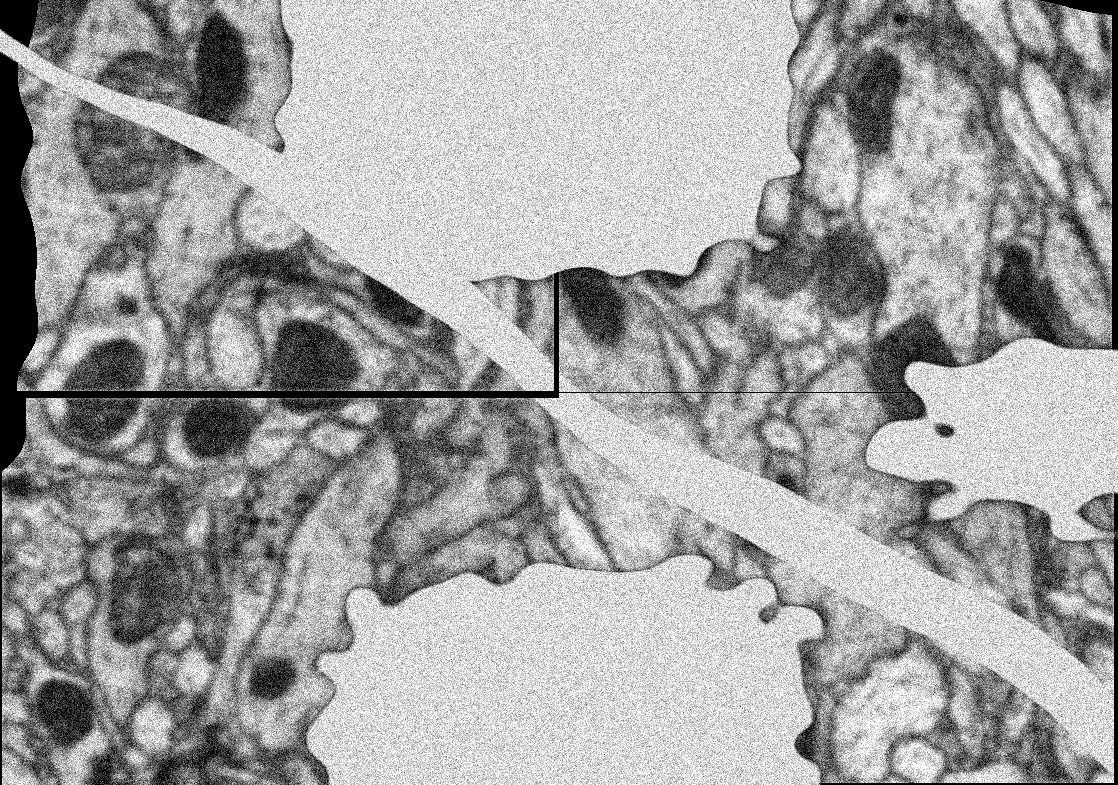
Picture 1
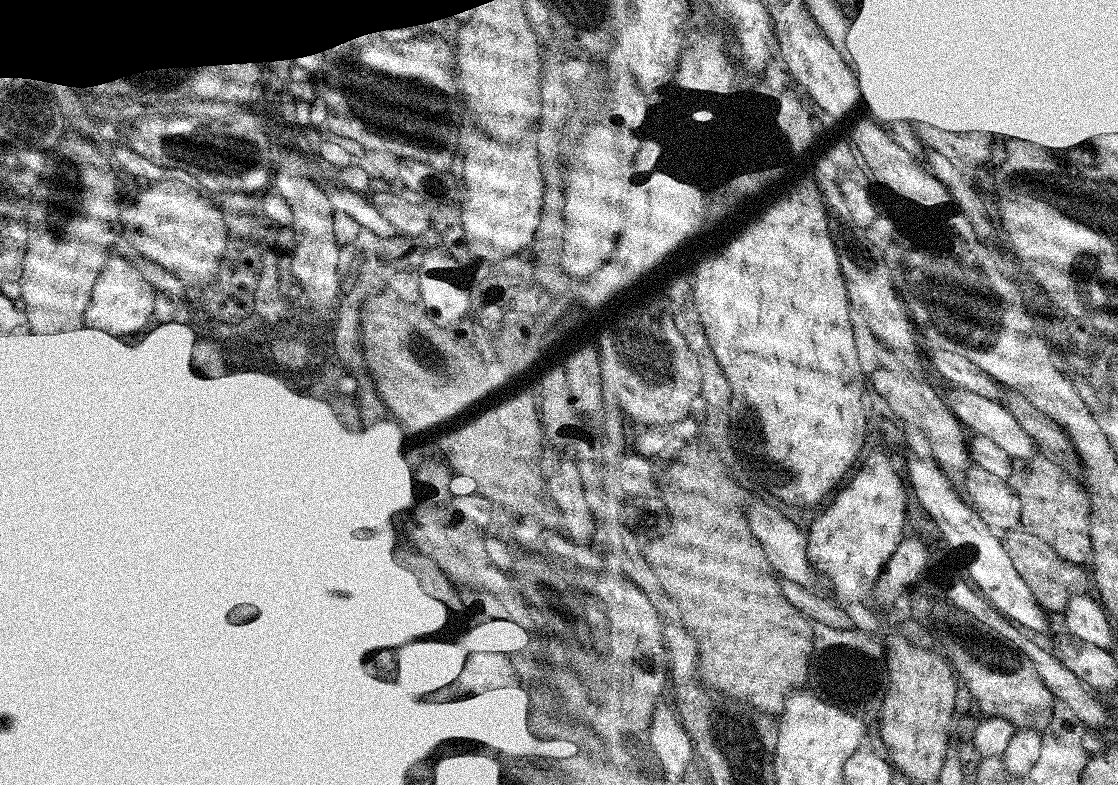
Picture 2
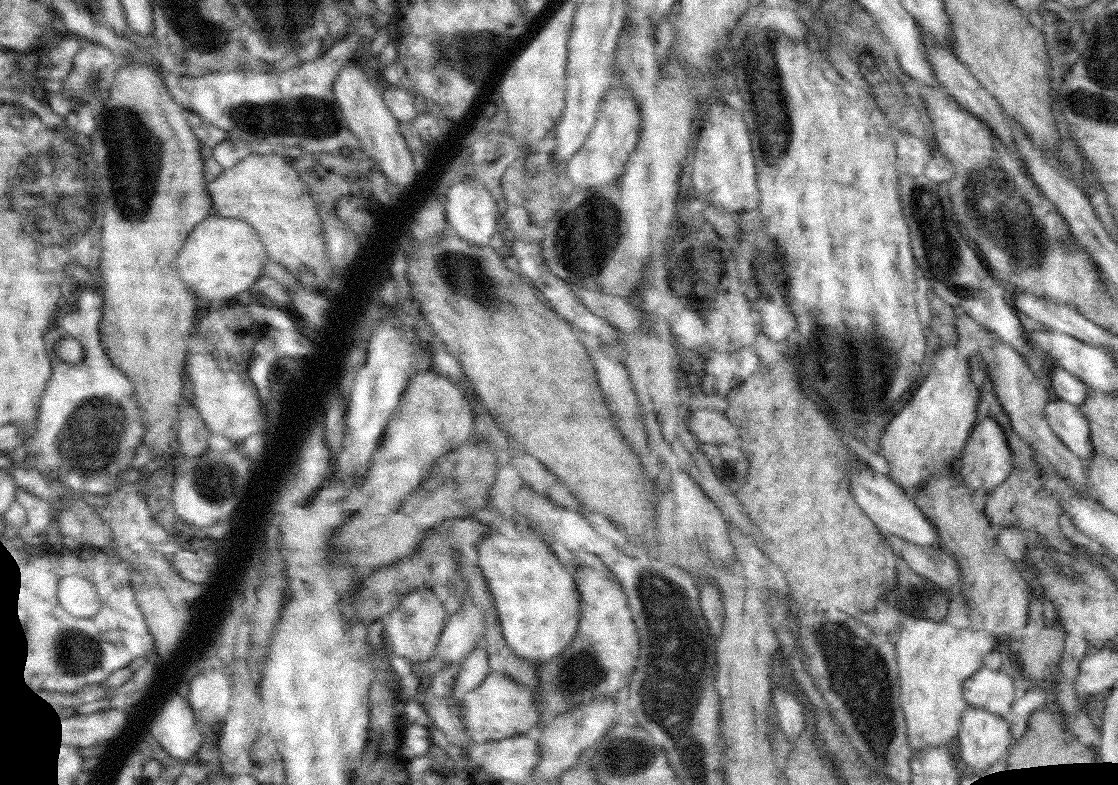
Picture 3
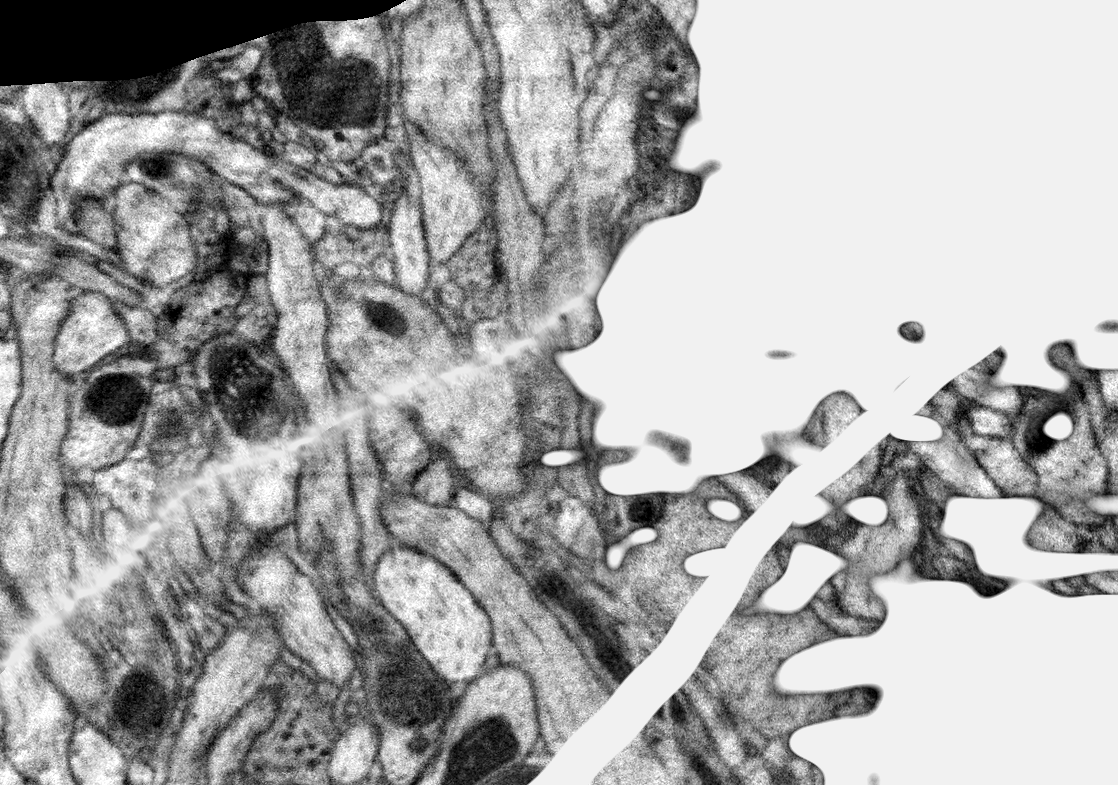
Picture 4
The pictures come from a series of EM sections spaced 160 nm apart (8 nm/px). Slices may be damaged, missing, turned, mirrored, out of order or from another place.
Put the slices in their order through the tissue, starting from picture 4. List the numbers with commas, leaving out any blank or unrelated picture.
4, 2, 3, 1

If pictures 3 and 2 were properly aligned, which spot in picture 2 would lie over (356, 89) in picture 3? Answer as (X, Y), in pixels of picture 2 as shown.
(289, 134)

